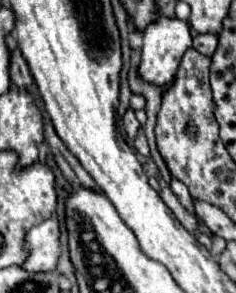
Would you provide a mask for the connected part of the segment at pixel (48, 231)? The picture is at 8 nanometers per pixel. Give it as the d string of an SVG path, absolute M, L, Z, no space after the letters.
M54 218L30 228L24 236L28 258L22 264L26 272L52 272L60 256L60 226Z

